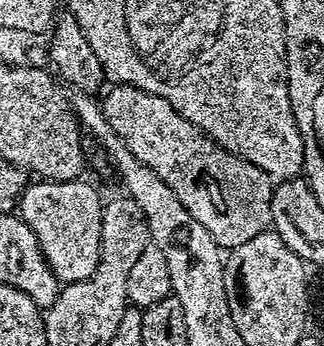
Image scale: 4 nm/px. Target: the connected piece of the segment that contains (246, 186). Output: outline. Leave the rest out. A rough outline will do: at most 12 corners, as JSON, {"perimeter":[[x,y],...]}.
{"perimeter":[[128,83],[106,121],[221,249],[269,230],[274,183]]}

